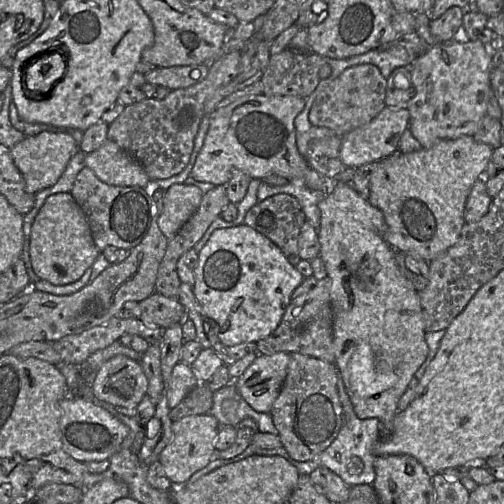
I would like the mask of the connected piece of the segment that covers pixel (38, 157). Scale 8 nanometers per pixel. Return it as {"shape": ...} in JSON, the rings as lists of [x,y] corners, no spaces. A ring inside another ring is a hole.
{"shape":[[[43,131],[34,136],[26,136],[10,149],[10,153],[24,178],[26,192],[36,194],[58,181],[68,162],[78,150],[80,150],[79,146],[68,132]]]}

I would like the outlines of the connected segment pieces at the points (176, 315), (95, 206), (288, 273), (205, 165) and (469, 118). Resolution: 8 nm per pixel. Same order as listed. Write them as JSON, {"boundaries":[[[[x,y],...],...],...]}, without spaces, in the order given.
{"boundaries":[[[[153,293],[139,303],[139,319],[147,327],[166,329],[185,319],[185,308],[176,298]]],[[[84,166],[79,171],[70,193],[84,212],[93,241],[101,253],[107,246],[131,250],[147,234],[151,223],[151,198],[145,188],[106,184]]],[[[241,224],[218,229],[211,234],[198,253],[192,290],[205,315],[216,322],[219,342],[225,346],[234,346],[257,343],[269,336],[281,322],[293,291],[303,280],[304,277],[288,262],[279,247],[251,227]]],[[[250,95],[217,108],[209,116],[209,129],[190,176],[198,182],[225,186],[235,172],[244,172],[258,180],[276,174],[288,181],[301,180],[309,189],[322,191],[325,195],[332,192],[338,182],[313,170],[297,149],[294,120],[304,109],[305,99],[299,96]]],[[[458,38],[428,47],[409,70],[415,89],[415,95],[406,103],[410,113],[409,130],[422,148],[430,148],[440,140],[474,136],[493,94],[491,50],[479,40]]]]}

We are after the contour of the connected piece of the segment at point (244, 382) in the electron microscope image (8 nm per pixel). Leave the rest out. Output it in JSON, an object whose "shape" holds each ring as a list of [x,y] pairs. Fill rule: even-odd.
{"shape":[[[259,354],[234,382],[239,394],[259,413],[270,413],[287,375],[290,354]]]}

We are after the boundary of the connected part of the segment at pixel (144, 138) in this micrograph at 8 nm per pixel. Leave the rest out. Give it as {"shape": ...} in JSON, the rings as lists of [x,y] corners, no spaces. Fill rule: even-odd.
{"shape":[[[240,51],[218,56],[209,63],[207,77],[188,88],[176,89],[162,100],[148,99],[126,106],[109,125],[107,140],[117,143],[143,167],[151,181],[167,179],[180,173],[188,164],[194,140],[205,115],[206,100],[239,74]]]}

